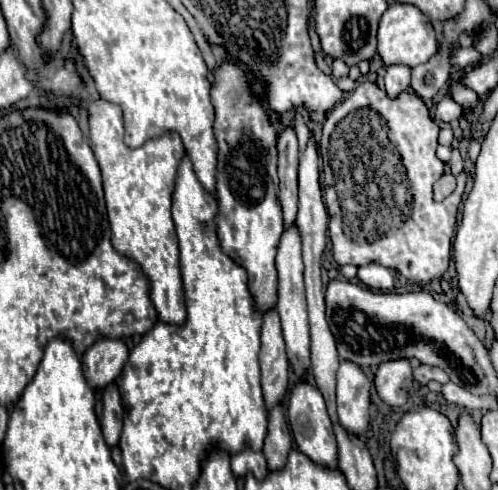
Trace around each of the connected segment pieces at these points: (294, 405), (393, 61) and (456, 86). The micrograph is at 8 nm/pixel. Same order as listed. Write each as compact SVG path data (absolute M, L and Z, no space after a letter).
M300 381L294 385L294 389L288 395L288 419L290 419L298 449L306 457L310 457L316 465L322 465L326 469L338 469L338 445L336 445L332 421L326 411L324 397L316 387L312 387L310 383L300 383Z
M394 3L386 9L378 27L378 55L382 57L384 65L416 67L420 63L426 63L436 51L438 51L436 31L430 19L418 7Z
M450 81L450 95L452 95L452 99L454 99L456 103L460 103L464 109L470 109L470 107L478 101L478 95L476 95L472 89L468 89L468 87L462 85L462 83L454 83L454 81Z

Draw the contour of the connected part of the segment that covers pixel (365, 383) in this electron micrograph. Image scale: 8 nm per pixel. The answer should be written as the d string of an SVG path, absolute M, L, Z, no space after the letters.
M340 361L340 369L336 373L336 413L338 423L350 435L360 437L370 423L370 379L362 373L358 365L348 365L348 361Z

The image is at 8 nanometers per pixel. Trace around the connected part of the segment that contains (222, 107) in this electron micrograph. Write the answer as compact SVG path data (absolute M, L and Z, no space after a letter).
M224 63L212 75L212 103L216 109L214 133L218 139L218 213L214 217L216 233L222 251L238 257L238 265L248 273L248 289L254 307L264 315L276 307L278 277L276 277L276 249L284 233L282 209L278 201L276 175L276 133L270 125L262 101L258 101L248 87L248 73L236 65Z

